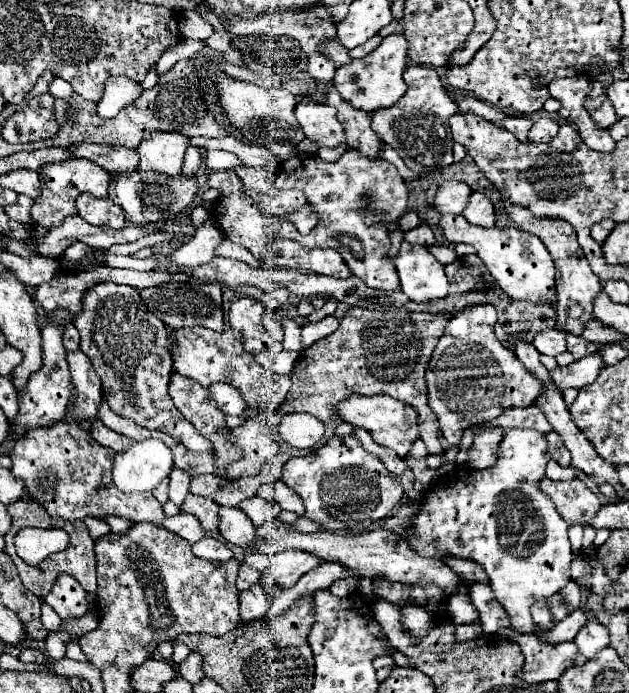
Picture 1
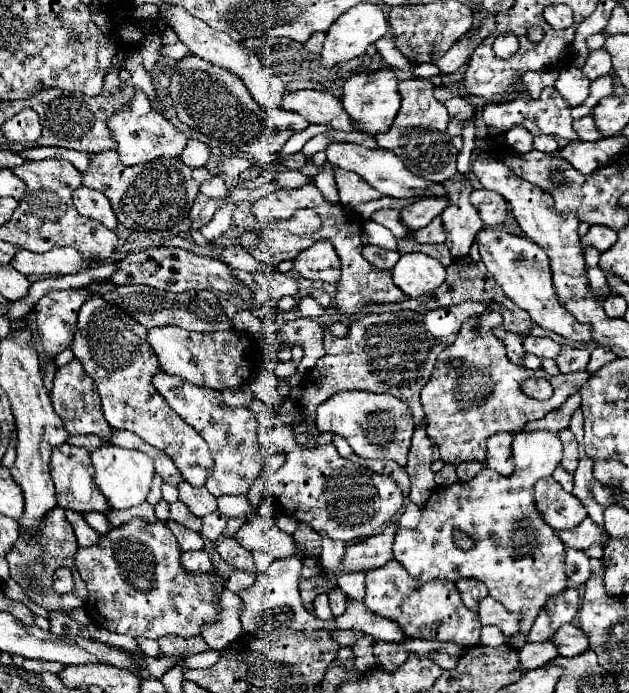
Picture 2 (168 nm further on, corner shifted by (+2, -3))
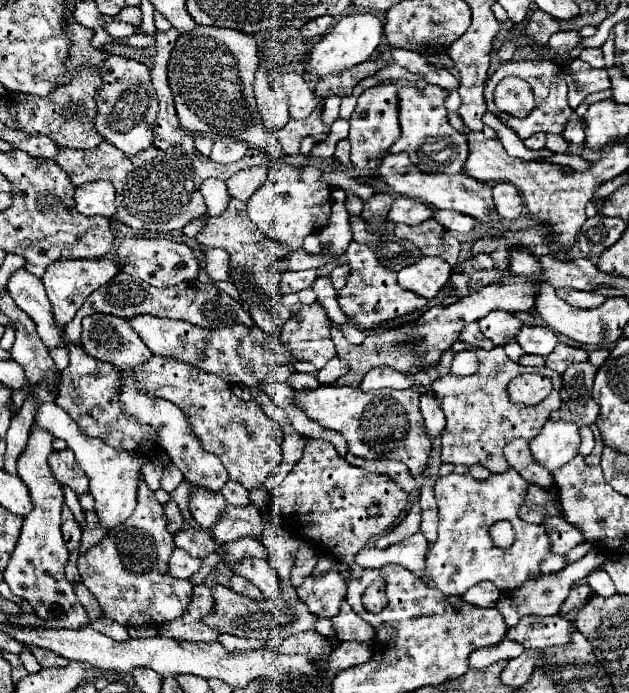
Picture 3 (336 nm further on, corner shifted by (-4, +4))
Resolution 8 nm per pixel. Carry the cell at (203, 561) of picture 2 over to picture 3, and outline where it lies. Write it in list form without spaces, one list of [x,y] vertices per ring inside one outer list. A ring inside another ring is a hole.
[[[174,549],[170,557],[170,575],[178,579],[190,579],[194,573],[200,571],[200,567],[202,567],[200,557],[192,557],[182,549]]]

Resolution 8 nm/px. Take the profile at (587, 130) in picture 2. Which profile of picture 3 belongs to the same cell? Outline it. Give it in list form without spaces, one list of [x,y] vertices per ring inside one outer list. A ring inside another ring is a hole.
[[[574,112],[567,122],[566,131],[562,133],[562,137],[568,143],[584,145],[584,139],[586,139],[586,123],[584,123],[584,119]]]

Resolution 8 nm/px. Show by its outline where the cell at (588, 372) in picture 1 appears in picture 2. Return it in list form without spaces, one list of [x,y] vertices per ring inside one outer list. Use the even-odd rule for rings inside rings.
[[[476,316],[464,322],[456,338],[456,344],[440,352],[432,378],[426,382],[420,394],[422,408],[428,420],[428,436],[436,440],[436,446],[440,450],[440,460],[454,466],[472,460],[484,462],[488,436],[494,436],[496,432],[508,432],[508,434],[522,432],[530,420],[544,418],[548,412],[560,408],[560,404],[564,404],[564,400],[570,394],[578,392],[590,378],[586,370],[574,374],[548,376],[542,369],[534,371],[516,366],[506,358],[504,344],[492,332],[480,334],[474,328],[474,324]],[[452,358],[460,358],[462,366],[456,370],[448,368],[448,360]],[[539,375],[541,378],[546,378],[554,388],[554,396],[544,402],[532,400],[520,390],[520,384],[524,380]]]

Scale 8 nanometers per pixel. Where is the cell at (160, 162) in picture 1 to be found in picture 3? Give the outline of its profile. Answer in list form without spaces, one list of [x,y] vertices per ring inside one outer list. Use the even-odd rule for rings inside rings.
[[[112,55],[106,59],[100,71],[104,77],[104,85],[98,91],[98,117],[96,117],[98,133],[102,133],[102,137],[108,143],[118,147],[126,155],[136,155],[148,149],[154,141],[152,115],[158,113],[158,99],[150,83],[148,67],[134,59]]]

